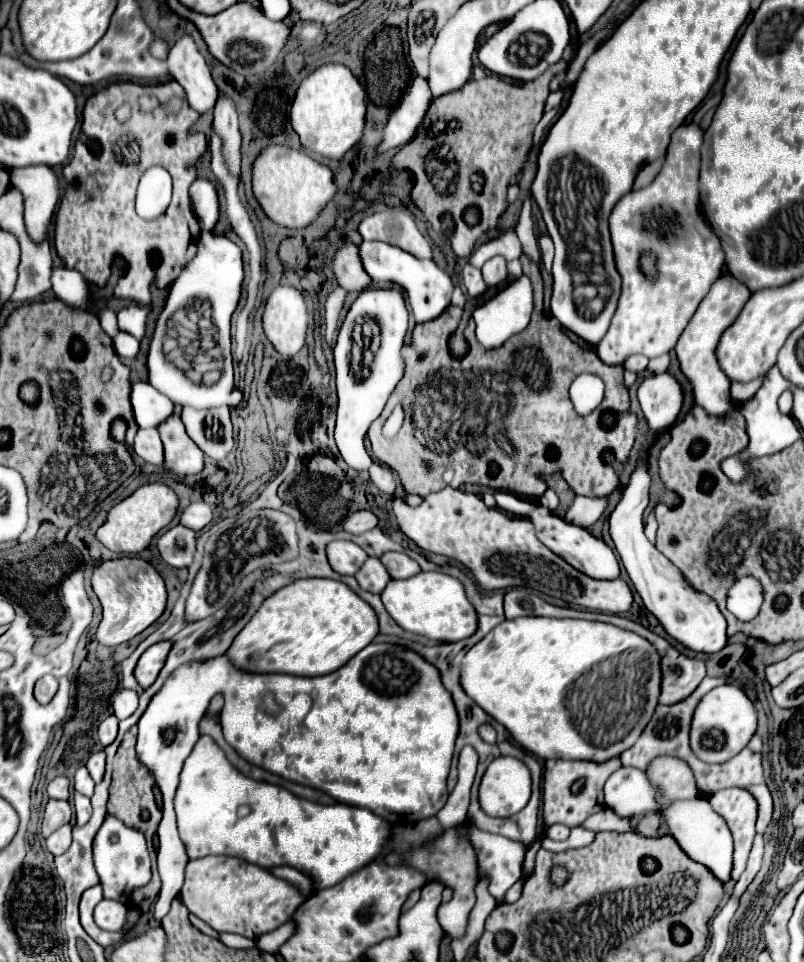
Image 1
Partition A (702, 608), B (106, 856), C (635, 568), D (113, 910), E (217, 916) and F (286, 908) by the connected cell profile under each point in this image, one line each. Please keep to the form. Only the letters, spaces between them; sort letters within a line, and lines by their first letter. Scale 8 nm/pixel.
A C
B
D
E F

